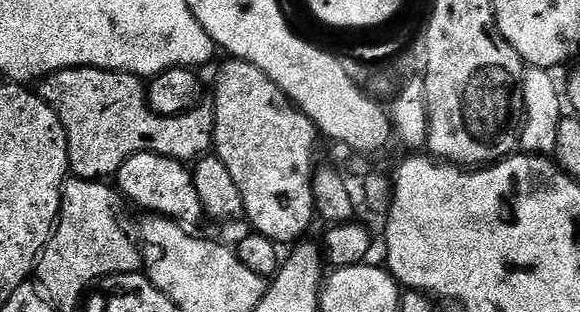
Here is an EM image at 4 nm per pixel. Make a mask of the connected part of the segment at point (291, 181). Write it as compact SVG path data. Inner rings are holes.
M236 59L226 60L221 74L217 77L217 86L213 89L211 108L215 115L213 128L213 149L215 155L227 169L235 187L241 196L241 208L244 216L254 225L256 232L278 246L292 246L300 242L301 237L315 221L313 207L313 137L315 126L300 109L287 100L277 84L270 81L265 74Z

